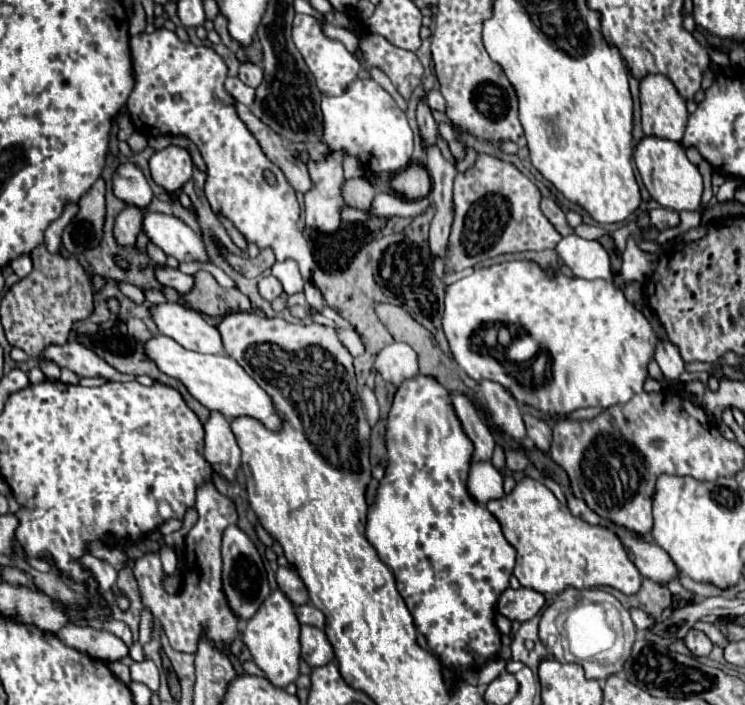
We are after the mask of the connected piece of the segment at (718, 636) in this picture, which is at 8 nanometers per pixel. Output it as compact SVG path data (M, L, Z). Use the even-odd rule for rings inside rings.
M699 621L697 625L695 625L699 631L703 631L715 645L719 645L719 647L725 647L725 643L727 643L727 639L723 637L723 633L717 629L717 625L713 625L713 623L707 623L707 621Z

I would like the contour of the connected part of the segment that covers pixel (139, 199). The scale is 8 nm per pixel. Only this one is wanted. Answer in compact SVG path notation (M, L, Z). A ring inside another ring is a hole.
M131 161L121 163L115 173L113 173L113 193L117 199L137 205L141 209L147 209L151 199L153 199L153 191L145 179L145 175L139 171L139 167Z

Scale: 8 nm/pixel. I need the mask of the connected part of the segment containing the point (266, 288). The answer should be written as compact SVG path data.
M265 275L265 277L263 277L263 299L265 299L265 301L273 301L273 299L277 299L281 293L283 293L283 287L281 287L279 279L273 277L273 275Z

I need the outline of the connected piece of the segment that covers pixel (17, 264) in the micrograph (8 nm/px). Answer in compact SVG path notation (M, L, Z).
M21 255L21 257L17 257L17 259L11 261L11 269L13 269L19 277L29 275L29 273L31 273L31 267L33 267L33 263L31 263L31 257L29 257L29 255Z

